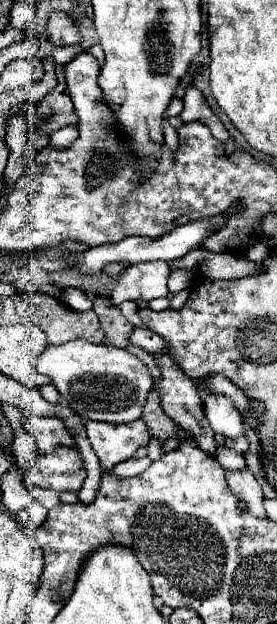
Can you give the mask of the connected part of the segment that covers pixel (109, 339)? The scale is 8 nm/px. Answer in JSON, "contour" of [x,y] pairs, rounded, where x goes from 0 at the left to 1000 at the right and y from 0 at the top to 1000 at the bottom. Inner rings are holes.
{"contour":[[[354,474],[339,481],[339,500],[354,503],[361,510],[361,522],[375,529],[375,551],[390,554],[412,554],[412,558],[440,558],[455,564],[477,564],[484,571],[498,571],[542,593],[549,606],[570,609],[570,587],[556,583],[556,571],[484,551],[462,548],[462,538],[469,538],[469,529],[484,526],[433,500],[426,490],[397,487],[383,474]],[[462,548],[462,551],[455,551]]]}

